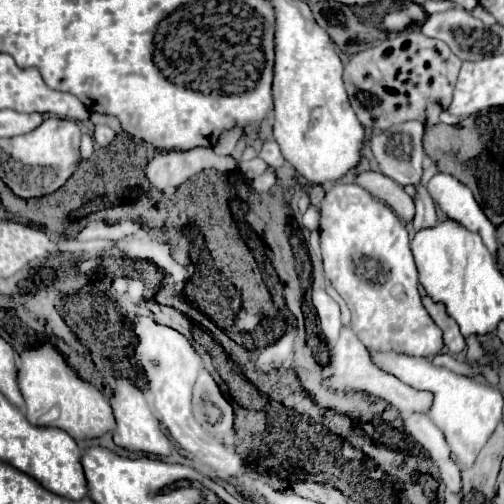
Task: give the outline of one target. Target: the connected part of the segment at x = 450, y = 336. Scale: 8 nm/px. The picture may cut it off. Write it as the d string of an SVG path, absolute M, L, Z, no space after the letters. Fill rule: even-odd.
M428 296L422 298L422 304L426 308L426 312L430 314L430 318L436 322L436 326L444 332L442 338L444 338L444 346L446 346L446 352L450 354L458 354L464 350L466 342L456 326L456 322L452 322L452 318L448 318L448 314L444 314L444 306L436 306L436 302L432 302Z

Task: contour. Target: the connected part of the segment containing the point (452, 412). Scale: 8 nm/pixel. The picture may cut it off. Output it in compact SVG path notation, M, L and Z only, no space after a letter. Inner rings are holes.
M372 352L372 358L382 370L396 374L402 382L408 382L410 386L416 386L420 390L434 392L434 404L428 416L444 432L446 442L450 444L458 462L470 468L476 462L480 450L486 446L492 432L496 430L496 426L502 422L502 394L496 388L478 384L468 376L460 376L446 368L432 366L428 358L392 352Z

